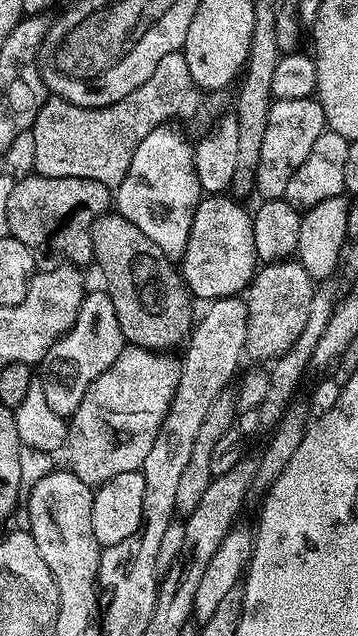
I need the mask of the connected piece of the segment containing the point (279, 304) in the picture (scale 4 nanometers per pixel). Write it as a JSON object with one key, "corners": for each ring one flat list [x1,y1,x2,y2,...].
{"corners":[[297,259,263,264,244,290,248,311,245,352,266,361,262,363,273,362,284,355,299,338,308,321,309,307,316,294,314,287,316,281]]}

